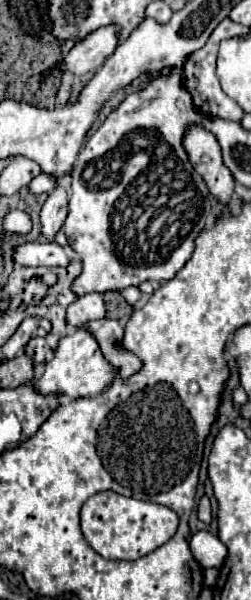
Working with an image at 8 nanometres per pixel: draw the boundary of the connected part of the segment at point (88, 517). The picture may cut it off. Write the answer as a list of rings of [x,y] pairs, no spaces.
[[[99,492],[81,508],[81,530],[91,548],[109,560],[137,560],[147,556],[173,538],[177,530],[177,514],[161,504],[143,502],[121,496],[117,492]]]

